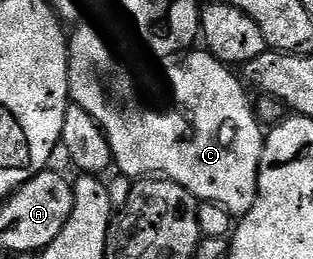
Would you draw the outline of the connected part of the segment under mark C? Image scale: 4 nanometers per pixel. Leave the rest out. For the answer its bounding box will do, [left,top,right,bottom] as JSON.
[66,28,264,218]

